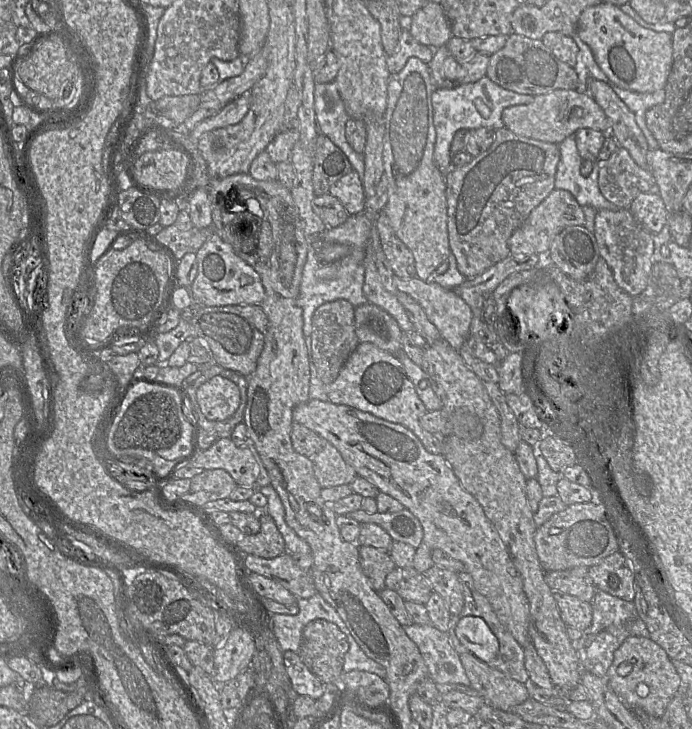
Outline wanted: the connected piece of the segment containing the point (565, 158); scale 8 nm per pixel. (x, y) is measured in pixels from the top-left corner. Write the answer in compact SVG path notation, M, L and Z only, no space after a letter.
M574 135L565 138L558 146L560 160L555 175L556 189L570 192L581 207L591 206L596 211L624 209L606 200L600 191L598 175L601 162L605 160L594 161L592 172L584 177L580 172L583 159L579 155Z

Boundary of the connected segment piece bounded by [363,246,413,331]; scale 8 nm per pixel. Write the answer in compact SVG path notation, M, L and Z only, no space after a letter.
M369 246L369 254L364 258L364 285L363 292L367 301L388 312L398 323L402 331L413 329L403 305L398 301L395 295L388 292L382 285L374 262L374 256Z

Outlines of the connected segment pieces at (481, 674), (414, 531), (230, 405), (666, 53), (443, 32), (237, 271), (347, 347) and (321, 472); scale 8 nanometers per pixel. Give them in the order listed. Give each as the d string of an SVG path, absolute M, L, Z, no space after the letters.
M463 653L459 656L471 687L494 708L510 712L512 707L531 697L529 684L508 677L471 653Z
M406 508L395 513L369 514L362 509L345 515L359 524L374 523L381 526L393 539L418 548L423 541L423 528L419 520Z
M214 376L195 390L200 411L210 421L224 421L240 404L240 390L228 378Z
M608 2L586 8L579 17L576 33L589 46L600 69L618 87L637 93L665 88L673 63L672 34L644 28L619 6Z
M425 2L408 19L407 28L416 41L433 49L446 45L453 37L445 11L436 2Z
M216 232L196 253L198 273L191 285L194 303L205 306L260 305L265 290L258 272L240 256L233 247Z
M344 299L326 302L319 306L312 316L312 357L318 377L323 384L334 382L346 361L360 343L354 322L354 307Z
M329 442L311 458L314 474L322 488L349 484L358 476L340 452Z

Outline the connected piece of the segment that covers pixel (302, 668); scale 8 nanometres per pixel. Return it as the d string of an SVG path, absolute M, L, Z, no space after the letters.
M283 652L283 663L292 687L298 695L307 695L315 700L323 695L325 683L306 667L298 653Z

